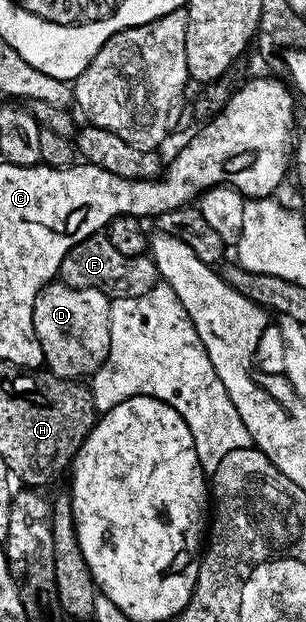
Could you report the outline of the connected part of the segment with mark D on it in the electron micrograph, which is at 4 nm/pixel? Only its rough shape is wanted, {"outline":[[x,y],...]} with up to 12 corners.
{"outline":[[53,280],[34,304],[44,366],[87,379],[110,352],[109,295]]}

